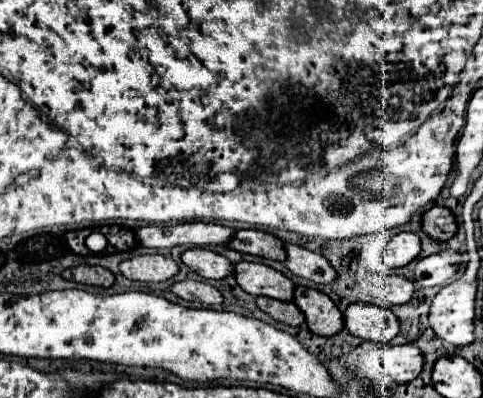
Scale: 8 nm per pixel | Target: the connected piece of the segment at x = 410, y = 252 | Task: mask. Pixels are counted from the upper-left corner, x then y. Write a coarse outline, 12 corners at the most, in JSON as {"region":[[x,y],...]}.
{"region":[[397,233],[387,251],[385,265],[405,267],[421,253],[415,233]]}

